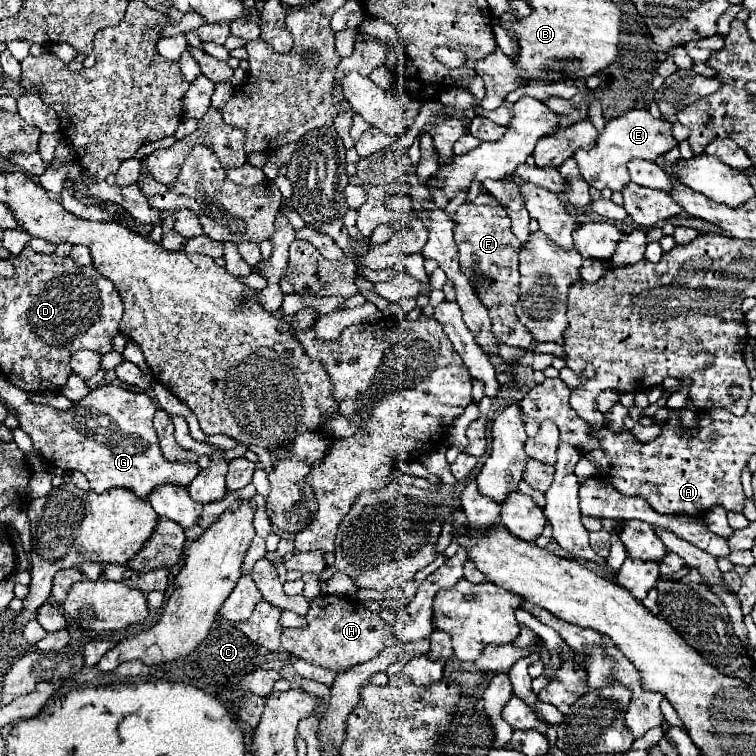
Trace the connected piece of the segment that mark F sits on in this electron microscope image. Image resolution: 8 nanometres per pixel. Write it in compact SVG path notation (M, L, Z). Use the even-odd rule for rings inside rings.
M479 195L471 203L463 203L457 209L455 243L459 247L459 265L475 289L479 301L489 309L493 319L493 335L497 341L529 349L533 343L531 331L519 321L515 305L519 301L519 251L521 243L511 231L511 219L507 211L491 201L487 195Z

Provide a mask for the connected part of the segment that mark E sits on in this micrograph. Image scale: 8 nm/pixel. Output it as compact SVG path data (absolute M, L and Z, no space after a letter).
M635 109L629 111L623 117L609 119L599 133L597 143L591 149L577 149L573 153L579 171L583 179L595 187L595 189L605 189L609 187L611 191L621 191L623 185L629 183L629 171L627 171L627 161L633 157L649 159L653 161L659 153L667 153L675 145L675 137L671 135L671 123L665 119L653 119L647 109Z

